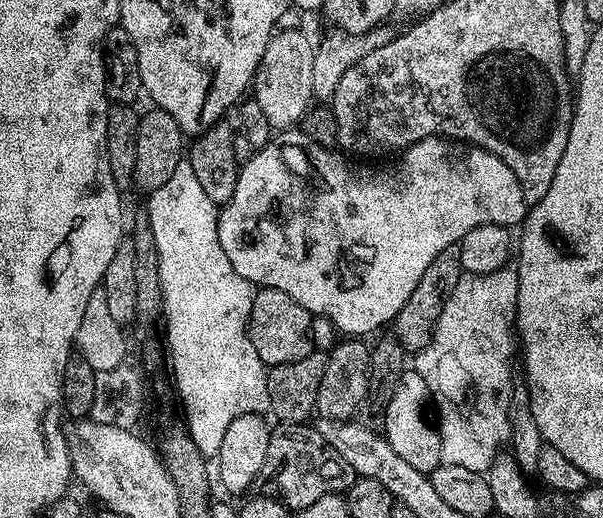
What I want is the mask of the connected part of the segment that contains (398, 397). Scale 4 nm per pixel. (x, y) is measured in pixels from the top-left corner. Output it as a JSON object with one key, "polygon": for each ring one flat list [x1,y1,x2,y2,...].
{"polygon":[[407,368,391,396,391,400,385,405,385,421,383,423,383,433,391,448,407,460,407,464,412,464,414,468,419,468,427,476,432,475,441,461,441,435,438,427,429,423,429,418,425,415,425,405,431,399,431,391,427,380,419,376,416,368]]}

